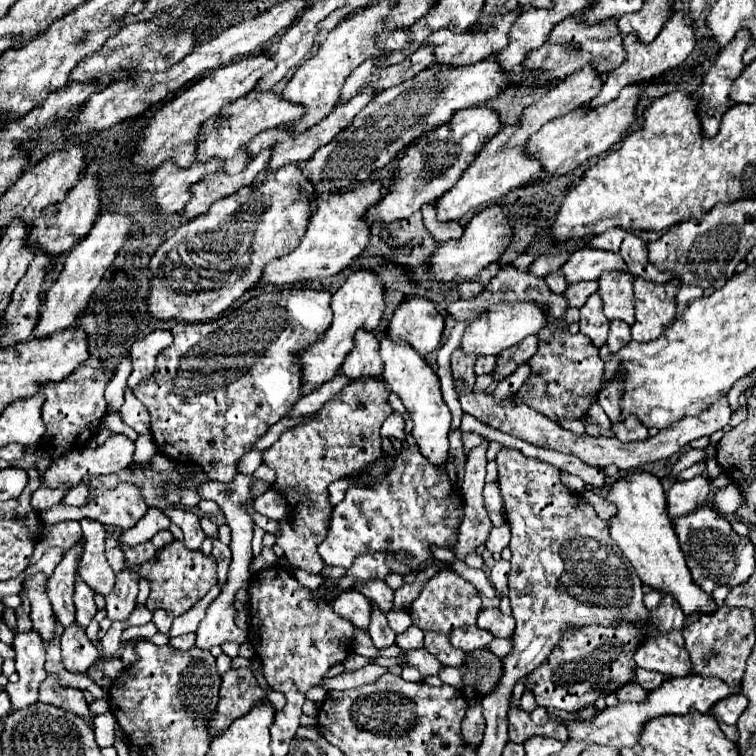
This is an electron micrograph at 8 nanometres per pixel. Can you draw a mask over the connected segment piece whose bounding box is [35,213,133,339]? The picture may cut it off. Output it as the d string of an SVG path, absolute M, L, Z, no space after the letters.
M101 213L95 221L93 229L83 237L67 255L65 267L55 281L55 285L45 295L45 307L39 313L39 323L35 327L35 339L45 339L47 335L53 335L55 331L63 331L73 327L79 317L85 313L95 287L99 285L103 273L113 263L119 247L125 243L129 231L133 229L131 217L119 215L119 213Z

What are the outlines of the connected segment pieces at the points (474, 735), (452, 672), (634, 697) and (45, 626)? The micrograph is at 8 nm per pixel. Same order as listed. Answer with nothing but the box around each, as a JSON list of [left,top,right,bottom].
[[461,705,483,747],[441,667,463,691],[617,683,647,703],[23,573,55,643]]

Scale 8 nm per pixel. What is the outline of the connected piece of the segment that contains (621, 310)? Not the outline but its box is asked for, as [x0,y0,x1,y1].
[599,271,633,325]

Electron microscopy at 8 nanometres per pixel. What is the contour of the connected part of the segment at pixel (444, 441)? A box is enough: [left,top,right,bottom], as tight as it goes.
[379,333,451,467]

